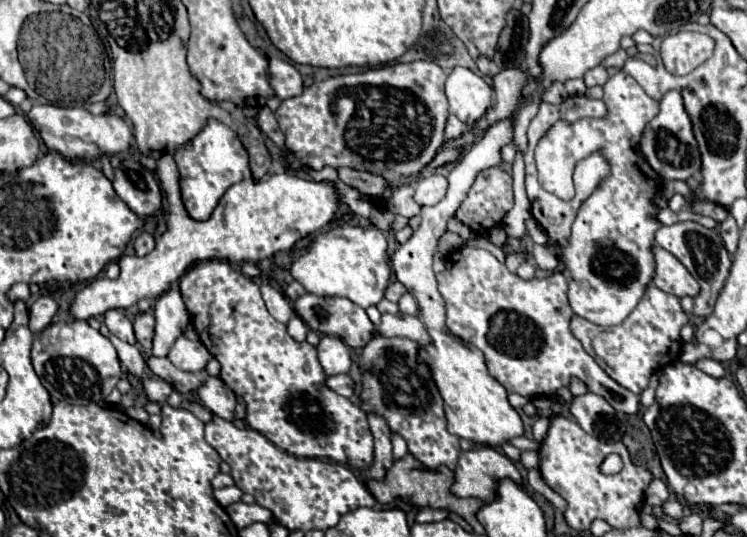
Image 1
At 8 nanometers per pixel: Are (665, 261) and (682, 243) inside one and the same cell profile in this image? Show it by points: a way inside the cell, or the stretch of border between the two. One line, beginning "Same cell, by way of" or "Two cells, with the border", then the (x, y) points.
Two cells, with the border (655, 244), (663, 247), (666, 251), (670, 251), (686, 267), (690, 275), (696, 279), (700, 286), (700, 292), (695, 298)

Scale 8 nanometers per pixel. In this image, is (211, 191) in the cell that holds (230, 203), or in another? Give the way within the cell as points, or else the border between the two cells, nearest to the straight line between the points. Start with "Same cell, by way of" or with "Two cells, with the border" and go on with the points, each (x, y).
Two cells, with the border (173, 154), (180, 176), (181, 198), (188, 215), (194, 221), (207, 221), (218, 206), (222, 195), (232, 185), (240, 183), (240, 181), (251, 176)

